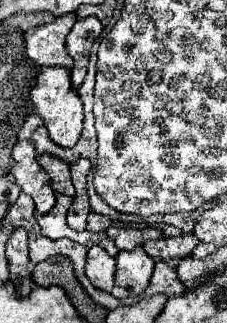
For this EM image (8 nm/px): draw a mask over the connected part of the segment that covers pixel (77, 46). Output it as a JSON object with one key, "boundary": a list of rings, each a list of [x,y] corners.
{"boundary":[[[85,18],[85,20],[75,22],[71,32],[67,34],[67,44],[65,44],[67,54],[75,62],[75,66],[71,68],[71,86],[73,86],[73,90],[77,90],[81,86],[83,78],[85,78],[91,44],[101,34],[101,30],[103,30],[103,26],[97,18]]]}

